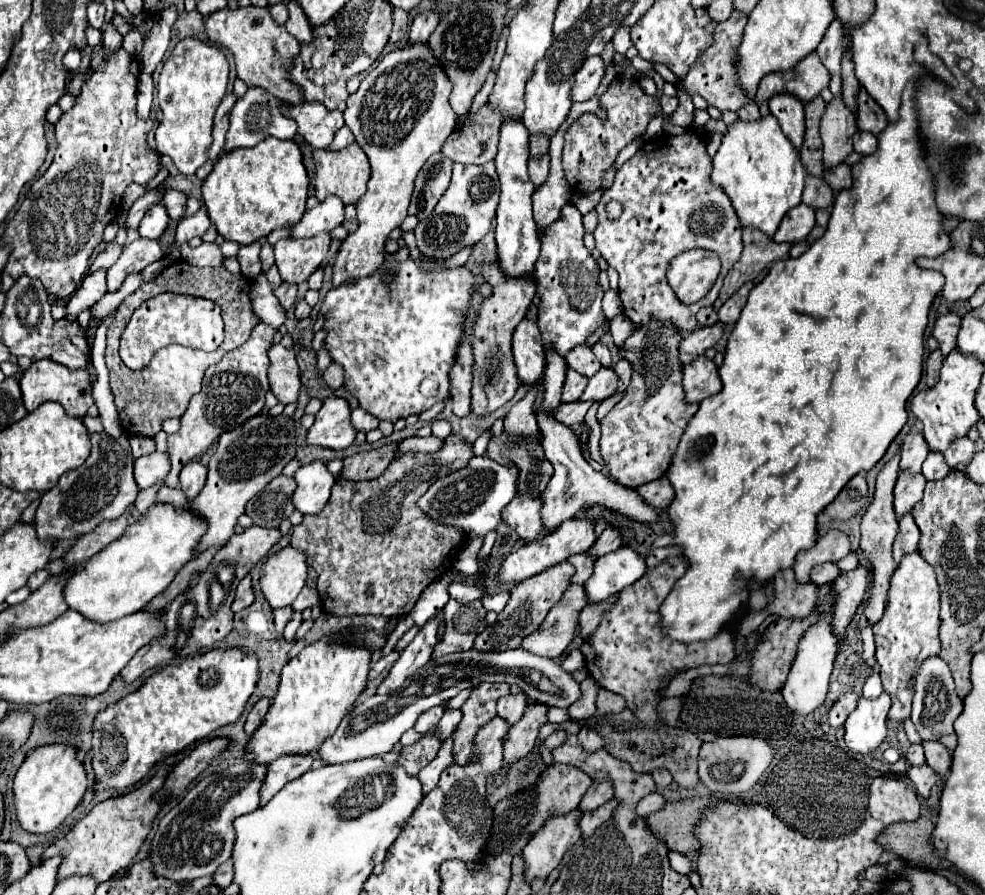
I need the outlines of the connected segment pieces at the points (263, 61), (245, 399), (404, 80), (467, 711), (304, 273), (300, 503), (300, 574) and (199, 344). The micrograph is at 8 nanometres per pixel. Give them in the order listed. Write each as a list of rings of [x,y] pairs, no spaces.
[[[256,6],[236,8],[236,10],[224,8],[210,14],[204,26],[210,42],[220,44],[234,54],[238,78],[246,86],[260,86],[270,94],[274,94],[276,98],[290,104],[304,102],[302,88],[294,86],[290,82],[290,74],[286,74],[286,70],[290,70],[290,62],[298,56],[300,42],[294,36],[290,36],[284,26],[274,24],[268,8],[256,8]]]
[[[258,324],[250,338],[226,354],[218,364],[210,366],[202,380],[202,390],[192,396],[186,412],[182,414],[182,426],[176,434],[168,436],[168,456],[172,462],[172,470],[166,476],[166,486],[178,486],[178,474],[182,466],[190,460],[198,460],[226,430],[224,426],[242,426],[250,416],[260,414],[264,406],[264,394],[268,392],[268,348],[272,346],[274,328],[266,324]]]
[[[414,44],[404,50],[396,50],[386,54],[374,70],[368,72],[368,76],[362,80],[360,88],[348,96],[346,110],[344,110],[344,122],[356,136],[358,146],[366,152],[372,176],[368,180],[368,190],[364,198],[358,200],[358,230],[348,234],[348,238],[340,244],[336,262],[332,266],[332,286],[340,286],[342,282],[358,276],[368,276],[374,270],[378,270],[386,258],[384,240],[390,236],[390,232],[404,222],[408,216],[408,202],[414,190],[414,178],[424,166],[424,162],[434,154],[440,152],[446,138],[456,128],[456,114],[448,104],[452,84],[446,78],[444,70],[432,56],[430,48],[426,44]]]
[[[480,684],[470,698],[462,704],[462,722],[454,736],[454,762],[470,762],[472,758],[472,738],[478,728],[496,716],[496,702],[510,690],[506,684]]]
[[[328,232],[302,240],[288,238],[276,242],[274,254],[282,280],[290,284],[306,282],[320,268],[328,248],[330,248]]]
[[[320,460],[300,466],[294,474],[294,480],[296,490],[292,494],[292,502],[294,508],[302,514],[318,514],[326,506],[330,498],[330,488],[336,482],[336,478],[326,470]]]
[[[292,546],[278,550],[262,564],[260,588],[268,604],[276,608],[290,606],[306,584],[306,554]]]
[[[166,292],[146,300],[132,314],[130,326],[126,326],[120,338],[119,355],[128,368],[140,370],[152,360],[156,350],[168,344],[182,344],[182,346],[214,352],[222,344],[222,338],[224,338],[222,312],[214,302],[208,302],[206,298],[192,298],[192,296]]]

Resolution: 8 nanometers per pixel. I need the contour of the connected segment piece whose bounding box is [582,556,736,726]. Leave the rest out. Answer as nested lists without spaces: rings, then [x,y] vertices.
[[[666,558],[658,568],[642,576],[638,582],[620,592],[620,600],[606,612],[598,630],[584,640],[582,652],[590,676],[606,690],[626,698],[626,706],[646,724],[656,726],[662,722],[656,714],[656,692],[666,686],[666,678],[676,670],[696,668],[702,664],[728,664],[734,660],[734,642],[730,628],[722,630],[708,642],[682,644],[662,634],[660,630],[660,604],[672,590],[672,584],[684,574],[686,562],[682,558]]]

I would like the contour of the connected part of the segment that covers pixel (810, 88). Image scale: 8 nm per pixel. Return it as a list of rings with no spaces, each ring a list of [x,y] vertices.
[[[812,52],[808,58],[798,62],[796,70],[790,72],[774,72],[762,78],[756,94],[756,104],[768,102],[776,94],[792,94],[798,96],[800,102],[814,100],[824,88],[828,88],[830,74],[820,62],[818,54]]]

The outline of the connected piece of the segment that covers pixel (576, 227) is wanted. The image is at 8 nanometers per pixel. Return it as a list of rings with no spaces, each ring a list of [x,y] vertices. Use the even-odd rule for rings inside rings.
[[[568,202],[560,210],[560,218],[542,232],[542,250],[534,266],[538,294],[542,298],[538,328],[542,332],[546,352],[556,352],[560,356],[566,356],[578,344],[586,344],[586,340],[606,320],[600,308],[604,296],[598,284],[600,268],[598,262],[592,258],[590,250],[584,246],[582,236],[582,214],[574,204]]]

